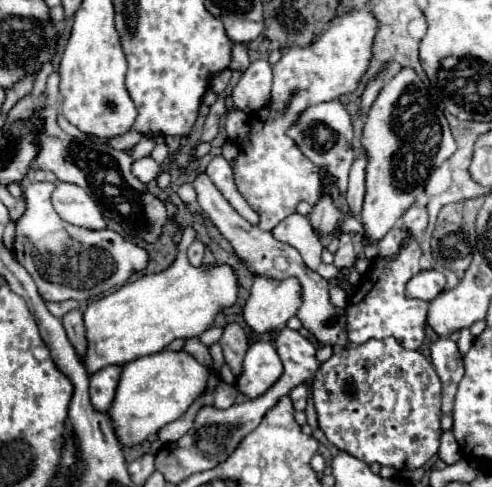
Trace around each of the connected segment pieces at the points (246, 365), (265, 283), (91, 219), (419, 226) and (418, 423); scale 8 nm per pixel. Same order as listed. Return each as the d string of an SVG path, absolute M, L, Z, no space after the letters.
M257 340L249 346L243 362L243 372L237 376L235 384L247 398L257 398L265 394L281 374L283 366L275 346L267 340Z
M257 276L243 308L243 320L255 336L283 328L301 304L301 288L295 278L271 280Z
M57 182L53 192L53 206L63 220L75 226L83 226L91 230L107 229L107 219L103 218L97 204L77 184Z
M415 202L403 216L403 228L407 228L413 236L423 232L427 226L427 206Z
M395 338L367 340L333 354L311 384L319 428L351 456L397 470L421 468L439 450L441 382L421 352L405 350Z

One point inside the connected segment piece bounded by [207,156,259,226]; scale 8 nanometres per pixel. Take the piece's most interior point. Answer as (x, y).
(219, 171)

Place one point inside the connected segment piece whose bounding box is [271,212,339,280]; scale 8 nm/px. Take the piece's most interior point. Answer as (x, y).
(295, 230)

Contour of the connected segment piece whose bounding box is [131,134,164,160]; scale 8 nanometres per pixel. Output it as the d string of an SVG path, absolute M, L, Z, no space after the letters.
M146 134L142 135L138 144L133 148L132 156L134 160L141 159L150 155L157 144L164 142L162 134Z

